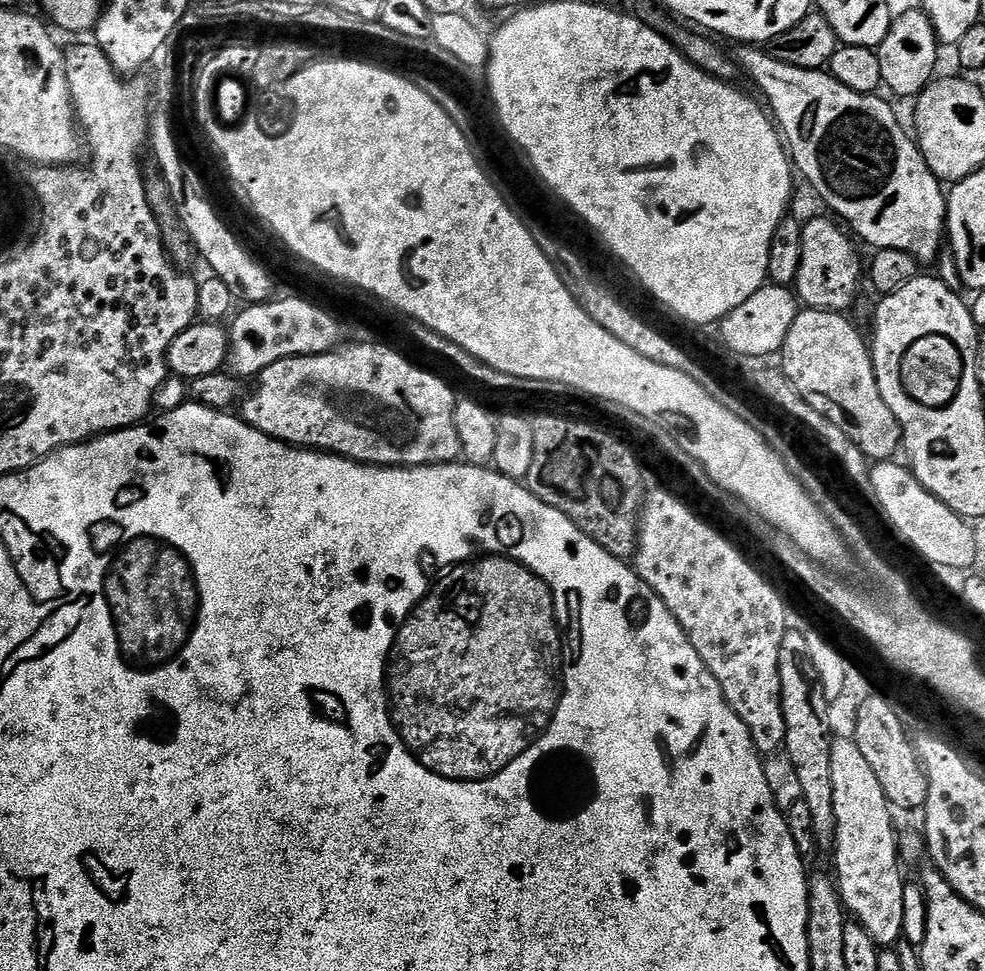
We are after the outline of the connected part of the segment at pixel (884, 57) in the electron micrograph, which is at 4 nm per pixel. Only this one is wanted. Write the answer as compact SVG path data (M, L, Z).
M922 10L916 12L904 12L893 19L890 26L890 34L880 43L879 53L882 62L882 78L884 79L883 87L892 91L893 97L917 97L929 84L932 83L937 75L936 64L940 60L941 43L936 38L936 31L930 22L930 18Z

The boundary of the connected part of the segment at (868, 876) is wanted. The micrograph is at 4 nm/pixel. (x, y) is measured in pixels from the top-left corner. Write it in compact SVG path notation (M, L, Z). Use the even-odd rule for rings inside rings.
M837 735L832 742L830 750L830 767L834 782L834 818L836 819L836 872L834 879L836 887L840 890L840 900L845 909L850 913L851 919L860 924L874 938L874 942L881 949L888 950L902 939L903 932L903 894L906 885L902 861L900 859L900 845L898 843L898 831L892 825L894 809L889 804L886 794L882 794L882 785L878 783L878 777L874 774L862 750L858 750L858 742L855 738L848 740L844 736Z

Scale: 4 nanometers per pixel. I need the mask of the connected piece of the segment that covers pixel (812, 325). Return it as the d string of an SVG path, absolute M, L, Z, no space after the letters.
M817 308L797 311L794 326L790 326L790 334L786 334L786 342L778 353L778 359L784 363L782 375L818 414L838 426L869 461L890 460L902 448L900 427L890 406L882 402L869 345L848 318Z

